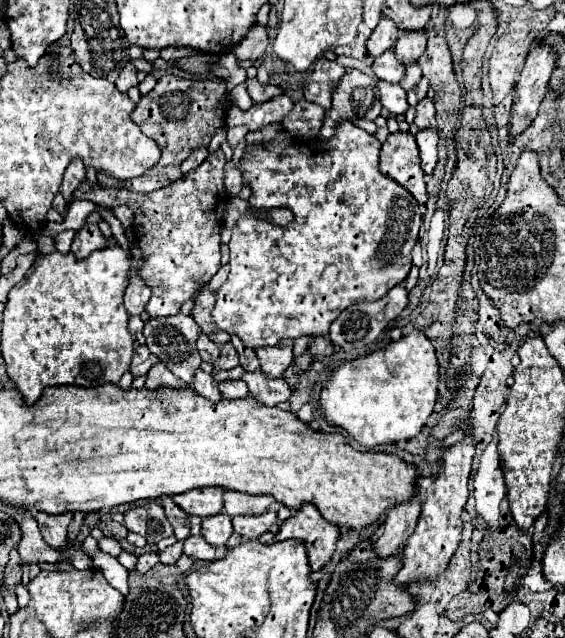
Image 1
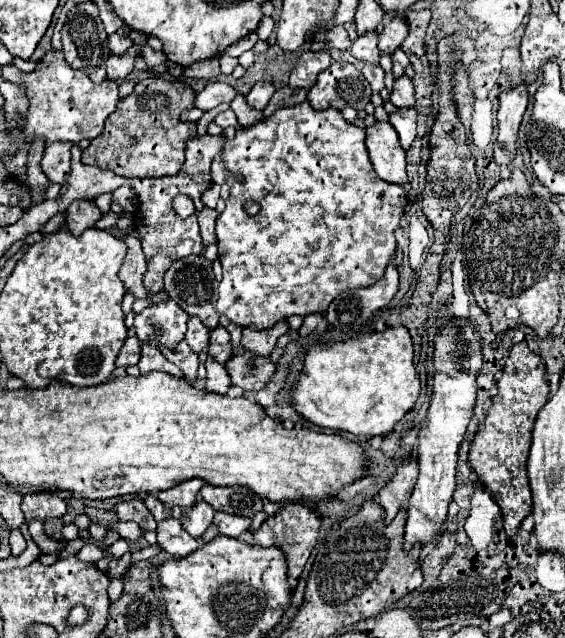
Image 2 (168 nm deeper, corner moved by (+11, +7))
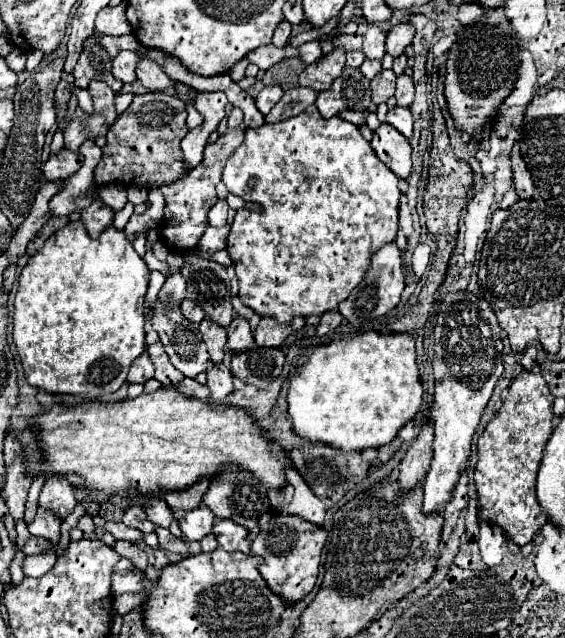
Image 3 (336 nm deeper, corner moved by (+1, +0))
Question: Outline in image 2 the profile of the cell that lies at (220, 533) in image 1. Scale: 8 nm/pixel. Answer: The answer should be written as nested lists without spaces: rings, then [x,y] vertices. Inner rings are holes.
[[[197,500],[197,504],[187,512],[183,512],[183,518],[181,518],[181,524],[183,528],[193,536],[193,538],[201,538],[203,532],[213,524],[213,516],[215,516],[215,510],[205,502],[205,500]]]

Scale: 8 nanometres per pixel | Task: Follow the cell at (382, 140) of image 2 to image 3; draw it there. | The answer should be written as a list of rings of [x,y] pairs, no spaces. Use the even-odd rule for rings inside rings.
[[[383,123],[375,131],[375,137],[371,139],[371,147],[377,153],[377,157],[401,179],[407,179],[411,173],[411,145],[395,127]]]

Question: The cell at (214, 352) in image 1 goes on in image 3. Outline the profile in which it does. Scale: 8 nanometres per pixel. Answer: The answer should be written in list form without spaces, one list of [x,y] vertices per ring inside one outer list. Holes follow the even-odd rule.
[[[205,317],[201,323],[199,323],[199,331],[203,335],[203,341],[207,345],[207,351],[209,351],[209,357],[213,363],[221,363],[223,361],[223,355],[225,355],[225,343],[227,343],[227,331],[213,323],[209,317]]]

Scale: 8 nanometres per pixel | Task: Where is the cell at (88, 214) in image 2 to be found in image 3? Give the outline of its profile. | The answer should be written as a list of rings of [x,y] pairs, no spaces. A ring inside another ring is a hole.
[[[95,199],[87,209],[81,211],[81,221],[87,227],[87,233],[95,239],[99,231],[113,223],[113,211],[101,199]]]

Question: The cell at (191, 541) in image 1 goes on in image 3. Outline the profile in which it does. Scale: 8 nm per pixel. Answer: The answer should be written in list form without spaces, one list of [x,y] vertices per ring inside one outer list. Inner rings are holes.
[[[155,527],[155,533],[157,533],[157,537],[159,537],[159,547],[161,547],[161,549],[165,549],[165,551],[169,551],[169,553],[177,553],[177,555],[181,555],[181,557],[187,557],[187,555],[189,555],[187,543],[185,543],[183,539],[179,539],[179,537],[173,537],[173,535],[169,533],[169,529]]]

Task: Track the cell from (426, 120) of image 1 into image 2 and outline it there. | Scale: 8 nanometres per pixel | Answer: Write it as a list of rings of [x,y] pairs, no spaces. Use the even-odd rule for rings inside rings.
[[[401,76],[395,80],[393,92],[391,92],[391,102],[397,108],[413,108],[415,106],[415,86],[413,86],[411,78]]]

